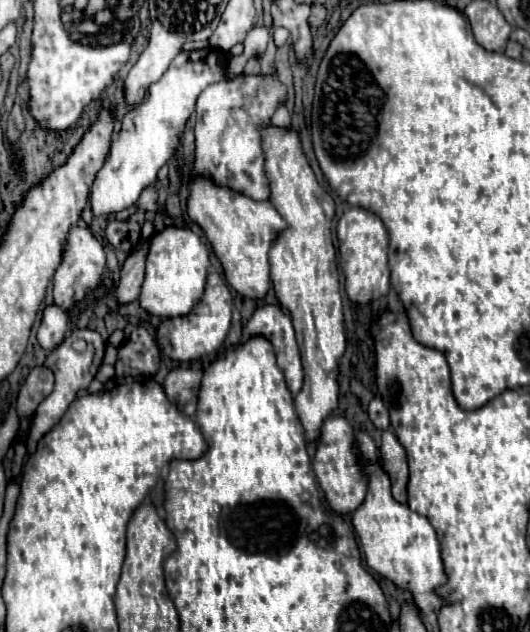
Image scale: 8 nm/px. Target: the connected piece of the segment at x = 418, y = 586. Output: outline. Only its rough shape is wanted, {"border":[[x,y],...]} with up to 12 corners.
{"border":[[375,441],[357,445],[369,491],[353,513],[367,565],[413,595],[447,605],[431,523],[391,497]]}

